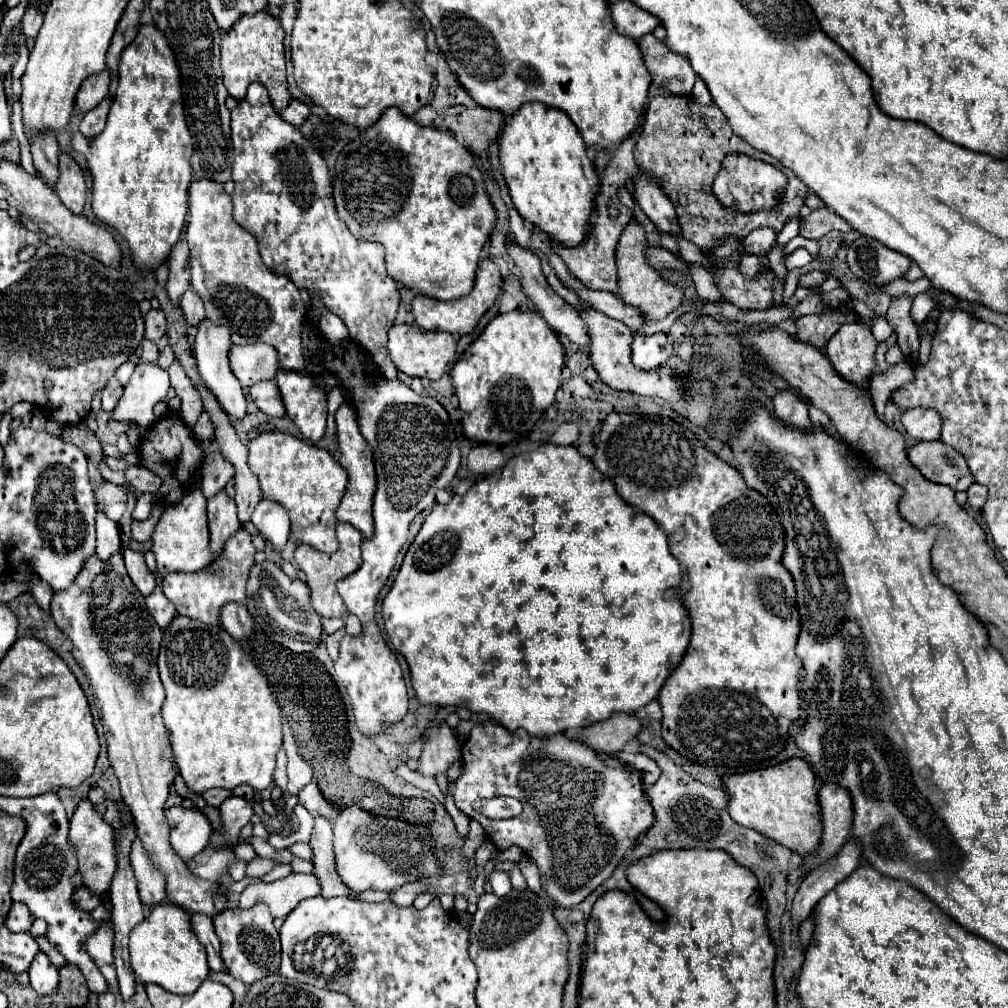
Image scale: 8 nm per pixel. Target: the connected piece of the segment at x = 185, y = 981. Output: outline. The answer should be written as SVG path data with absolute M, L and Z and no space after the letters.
M159 904L151 914L129 934L129 952L133 972L143 984L159 984L173 994L193 994L207 978L207 954L191 928L191 914L175 904Z

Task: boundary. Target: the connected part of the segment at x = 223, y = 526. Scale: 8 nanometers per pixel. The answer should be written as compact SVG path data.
M225 490L207 498L207 514L209 514L209 532L211 532L211 550L217 558L225 540L239 530L237 508L235 502L225 494Z

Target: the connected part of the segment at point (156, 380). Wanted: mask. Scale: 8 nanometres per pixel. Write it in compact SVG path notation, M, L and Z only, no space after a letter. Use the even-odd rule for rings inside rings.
M139 362L131 374L125 392L113 410L113 418L119 422L135 420L139 426L149 428L155 422L153 406L169 394L169 374L159 364Z

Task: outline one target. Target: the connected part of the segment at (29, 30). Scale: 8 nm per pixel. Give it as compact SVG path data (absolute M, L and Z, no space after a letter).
M39 2L31 4L31 6L27 8L25 16L23 16L23 32L25 32L27 38L33 38L33 40L35 40L39 28L41 28L41 24L43 24L43 12L37 10L37 4L39 4Z

